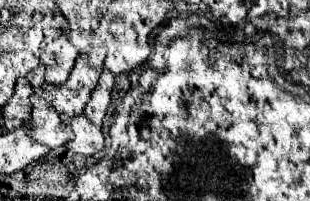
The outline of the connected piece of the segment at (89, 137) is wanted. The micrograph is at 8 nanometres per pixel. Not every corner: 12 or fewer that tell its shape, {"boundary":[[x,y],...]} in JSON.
{"boundary":[[64,118],[74,138],[68,146],[84,156],[104,148],[102,128],[88,118]]}

